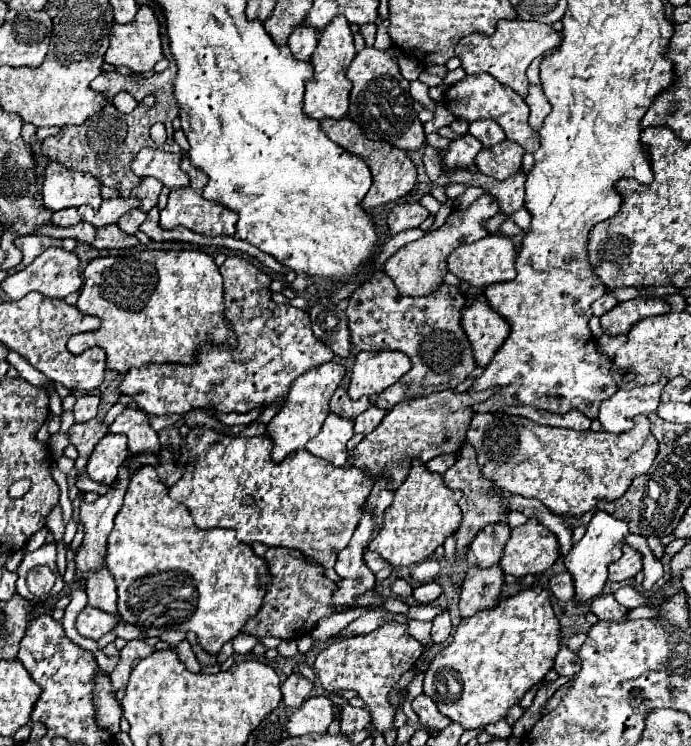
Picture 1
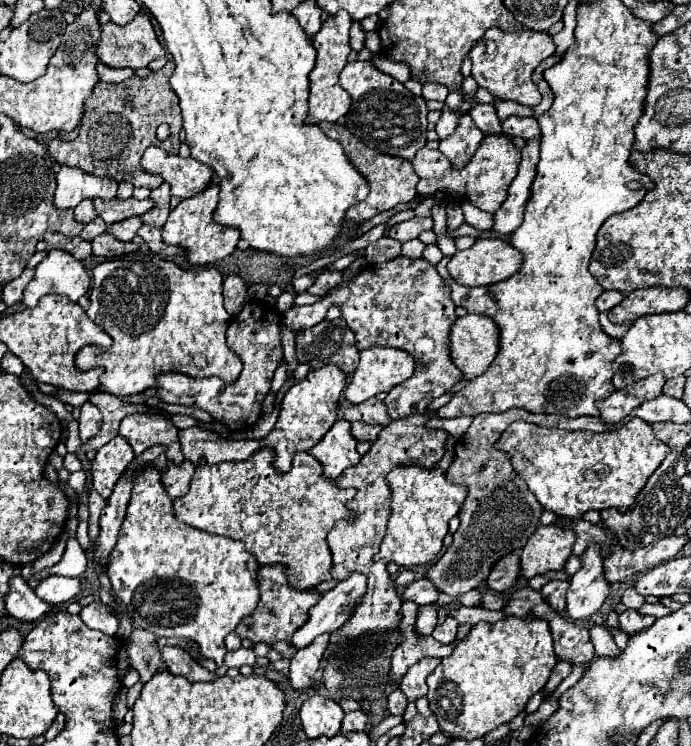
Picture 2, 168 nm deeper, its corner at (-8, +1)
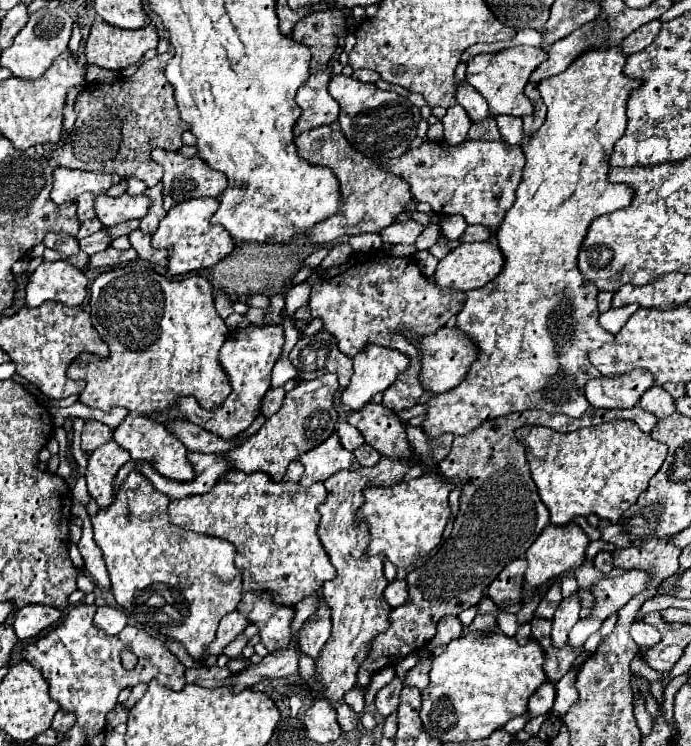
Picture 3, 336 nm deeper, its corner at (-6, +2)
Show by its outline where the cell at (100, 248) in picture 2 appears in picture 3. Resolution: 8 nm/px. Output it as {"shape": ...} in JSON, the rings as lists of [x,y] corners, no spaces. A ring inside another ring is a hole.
{"shape":[[[110,246],[108,250],[102,250],[94,256],[90,256],[90,268],[112,268],[112,266],[118,266],[118,264],[134,260],[134,258],[136,258],[136,250],[132,250],[132,248],[116,250]]]}

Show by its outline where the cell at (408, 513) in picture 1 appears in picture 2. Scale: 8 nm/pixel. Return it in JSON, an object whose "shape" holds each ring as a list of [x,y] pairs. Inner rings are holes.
{"shape":[[[396,467],[386,475],[386,483],[392,493],[390,519],[378,555],[398,563],[400,567],[430,563],[442,551],[442,539],[448,533],[448,521],[458,515],[466,499],[466,487],[450,483],[444,477],[444,471],[438,467]]]}

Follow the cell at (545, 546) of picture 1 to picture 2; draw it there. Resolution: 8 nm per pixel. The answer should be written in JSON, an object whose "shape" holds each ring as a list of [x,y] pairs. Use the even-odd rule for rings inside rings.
{"shape":[[[540,525],[522,549],[520,575],[532,579],[548,571],[562,571],[572,547],[576,533],[572,529],[562,529],[558,525]]]}

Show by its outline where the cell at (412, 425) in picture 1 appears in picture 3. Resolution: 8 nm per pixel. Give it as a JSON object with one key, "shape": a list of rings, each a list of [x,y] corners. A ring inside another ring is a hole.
{"shape":[[[340,470],[332,474],[324,484],[330,496],[322,504],[318,536],[338,576],[330,582],[324,582],[322,588],[322,596],[332,610],[334,628],[324,650],[320,652],[320,658],[316,658],[316,668],[324,686],[324,696],[334,706],[350,688],[354,688],[358,668],[364,662],[372,640],[390,628],[392,608],[384,600],[384,590],[388,586],[383,572],[384,556],[366,554],[370,542],[368,524],[356,522],[356,516],[362,506],[362,490],[368,484],[364,470]]]}

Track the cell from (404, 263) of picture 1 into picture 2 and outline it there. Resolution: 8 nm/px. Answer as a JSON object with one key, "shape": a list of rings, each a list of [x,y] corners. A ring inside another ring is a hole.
{"shape":[[[486,135],[478,151],[474,153],[474,159],[470,159],[470,163],[462,169],[454,169],[440,151],[430,151],[428,147],[418,151],[418,155],[412,161],[414,171],[419,177],[418,185],[416,185],[418,195],[425,197],[443,190],[446,196],[448,193],[454,196],[456,202],[470,201],[478,209],[492,215],[504,203],[508,195],[508,187],[517,175],[519,163],[520,151],[504,135]]]}

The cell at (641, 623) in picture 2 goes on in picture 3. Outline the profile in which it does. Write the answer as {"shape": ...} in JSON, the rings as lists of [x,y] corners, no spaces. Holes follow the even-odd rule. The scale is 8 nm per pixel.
{"shape":[[[634,620],[630,626],[630,636],[638,646],[652,648],[654,644],[660,642],[660,632],[654,626],[648,626],[644,620]]]}

